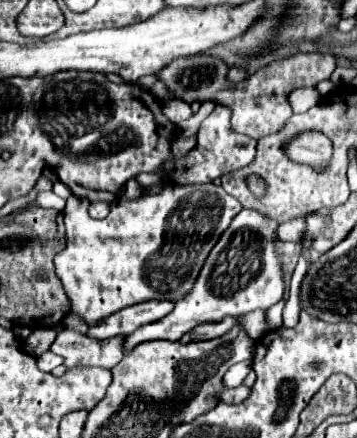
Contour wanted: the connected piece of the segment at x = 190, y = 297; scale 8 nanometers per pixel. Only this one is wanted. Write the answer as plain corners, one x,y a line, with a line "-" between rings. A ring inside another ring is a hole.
242,209
210,251
210,257
206,259
194,289
182,301
176,301
174,311
168,313
162,321
144,325
142,329
130,333
130,337
124,339
122,349
132,351
138,343
154,339
178,341
184,333
192,331
200,323
220,321
226,315
238,317
254,309
268,309
280,301
284,297
284,269
282,257
276,253
274,245
276,229
276,219
270,219
256,209
-
240,309
244,309
244,313
240,313

